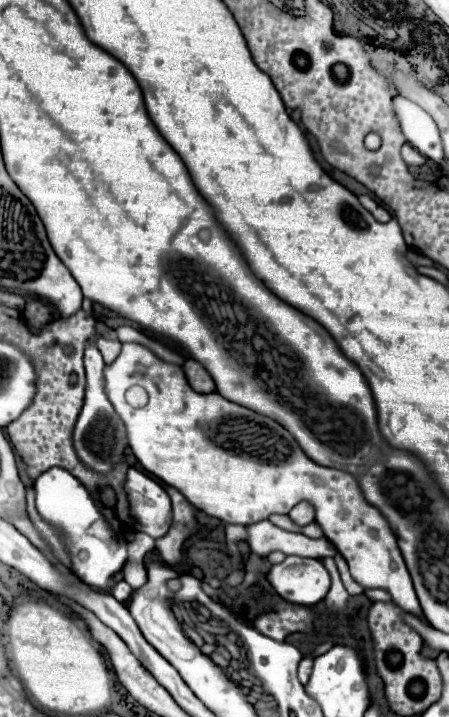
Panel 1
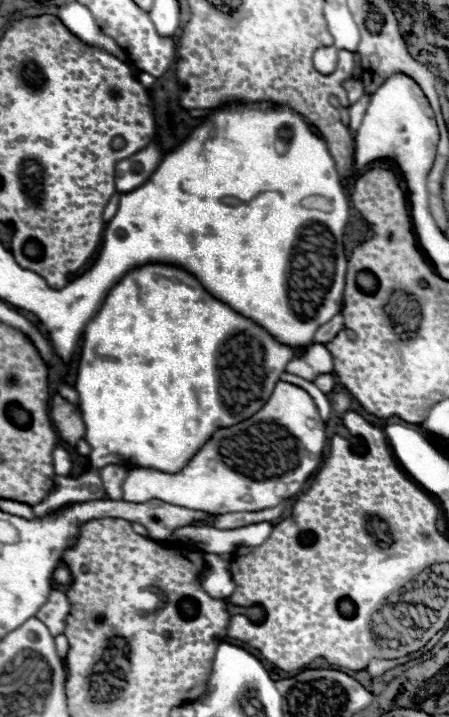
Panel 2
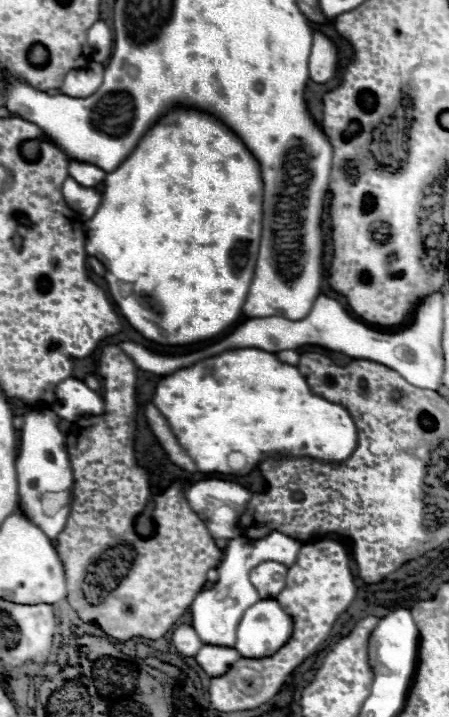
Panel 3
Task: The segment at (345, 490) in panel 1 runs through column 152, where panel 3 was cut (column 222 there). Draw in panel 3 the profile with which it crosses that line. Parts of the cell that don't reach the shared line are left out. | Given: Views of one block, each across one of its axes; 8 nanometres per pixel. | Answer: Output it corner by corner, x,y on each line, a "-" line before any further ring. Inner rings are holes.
258,348
230,350
190,368
162,376
156,384
152,404
162,412
178,444
188,452
202,474
232,474
226,466
230,452
246,454
248,466
240,474
248,474
262,460
276,454
294,458
310,456
322,462
344,462
358,446
358,428
344,406
316,396
296,366
280,362
274,354
-
206,366
214,366
214,374
210,374

